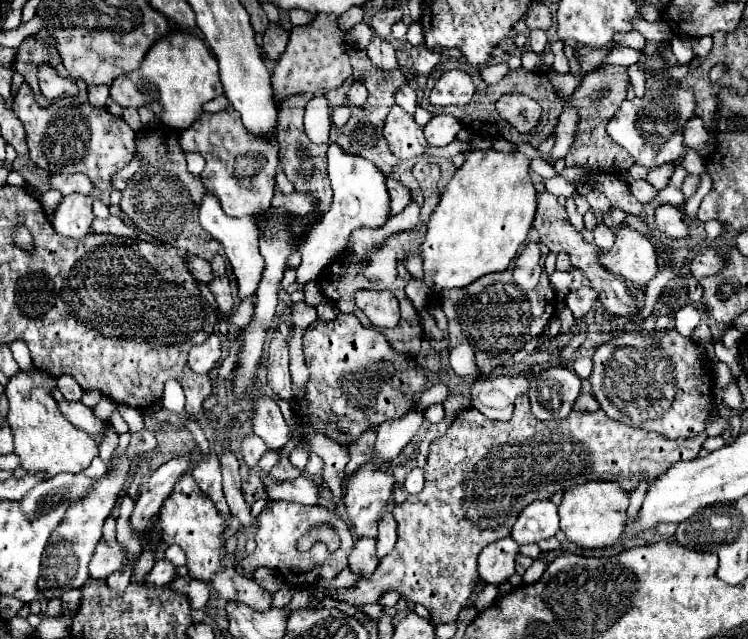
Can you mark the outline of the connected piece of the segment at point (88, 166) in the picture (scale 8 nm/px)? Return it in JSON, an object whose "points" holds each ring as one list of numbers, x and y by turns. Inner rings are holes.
{"points":[[22,85,14,97,12,109,26,129,28,157,42,169,54,173,80,171,86,173,98,189,108,191,112,175,128,165,134,157,134,131,120,115,112,115,104,107,94,107,88,101,76,103,74,99,58,99,50,107,40,107,30,85]]}

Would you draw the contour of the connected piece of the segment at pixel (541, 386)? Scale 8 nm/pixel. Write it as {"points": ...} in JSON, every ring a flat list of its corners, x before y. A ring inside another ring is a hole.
{"points":[[550,367,538,375,528,375,530,409,536,419,564,419,570,415,580,393,580,379,568,367]]}

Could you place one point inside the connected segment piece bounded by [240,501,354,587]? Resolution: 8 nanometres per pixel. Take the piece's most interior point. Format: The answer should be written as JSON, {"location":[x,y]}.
{"location":[281,524]}

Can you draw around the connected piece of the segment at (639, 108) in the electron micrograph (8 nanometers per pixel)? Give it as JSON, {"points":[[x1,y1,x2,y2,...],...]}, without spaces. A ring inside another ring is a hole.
{"points":[[642,55,642,65,648,67,646,73,646,97,624,101,616,115,610,119,606,131,608,135,624,147,638,165,644,165,648,169,660,167,666,163,676,163,684,155,682,147,682,125,694,115,696,101,692,97,692,91,682,89,680,85,672,87,666,75,652,75,652,69,662,69,662,55]]}

